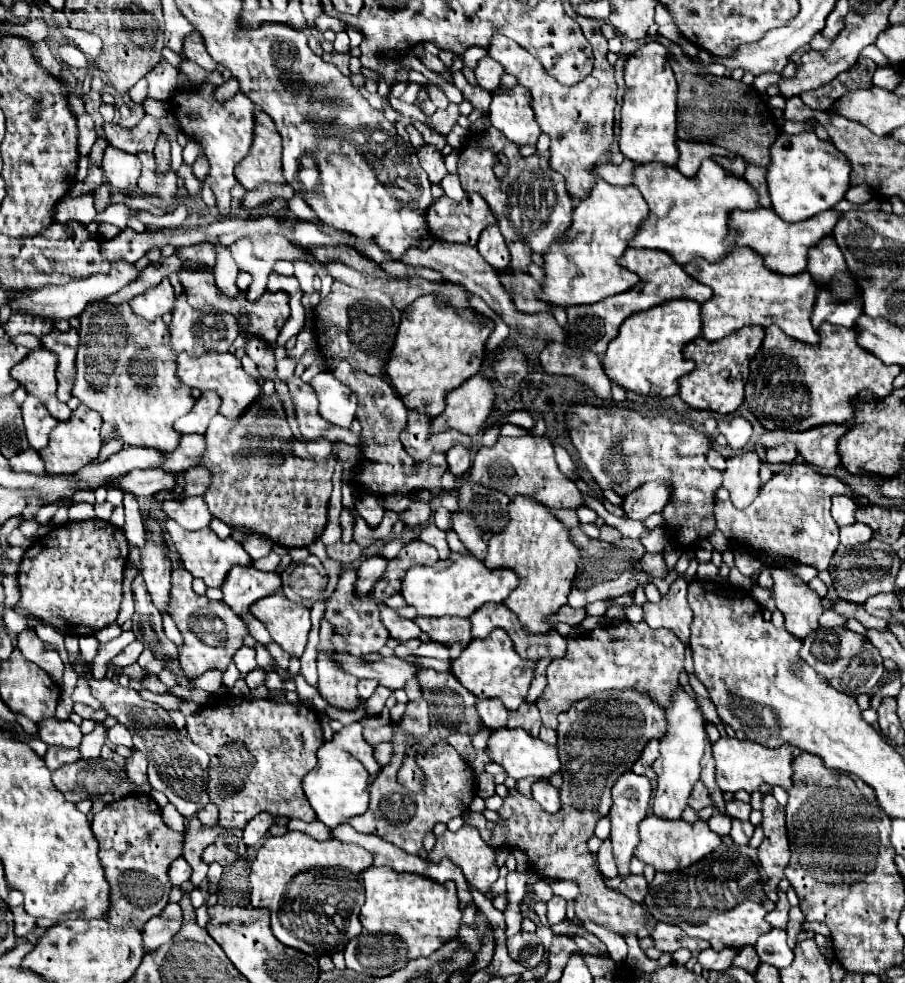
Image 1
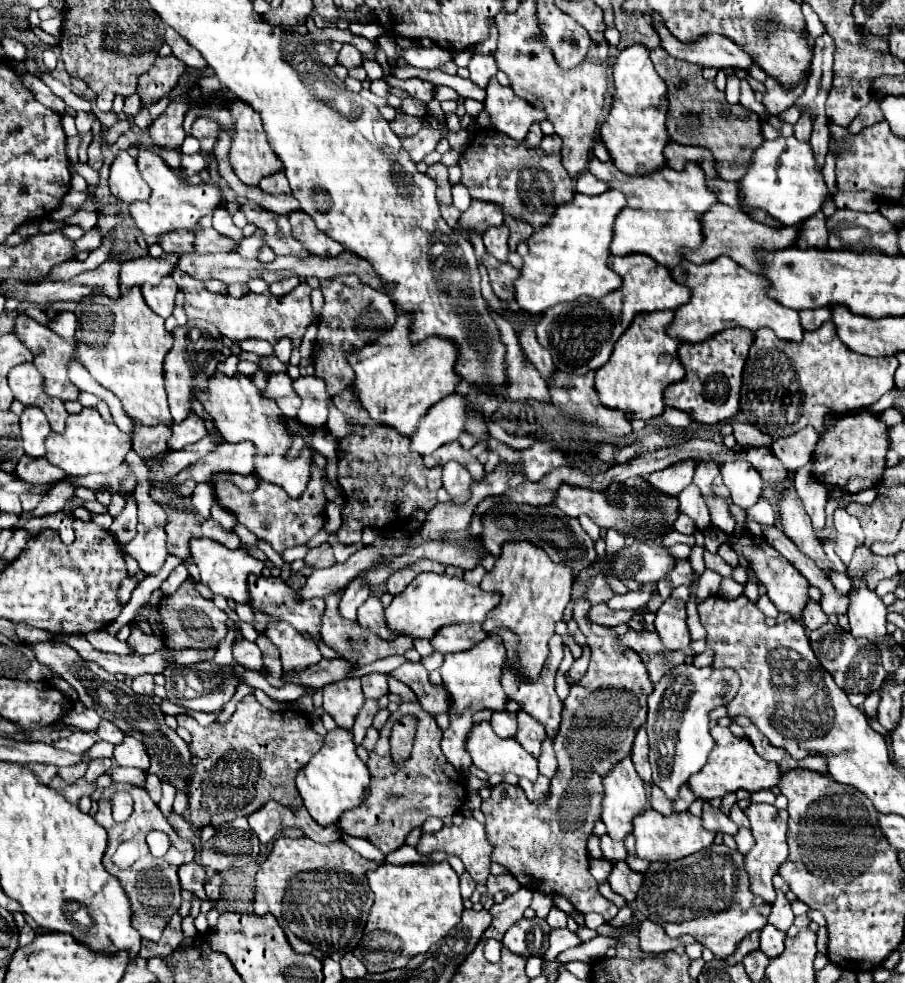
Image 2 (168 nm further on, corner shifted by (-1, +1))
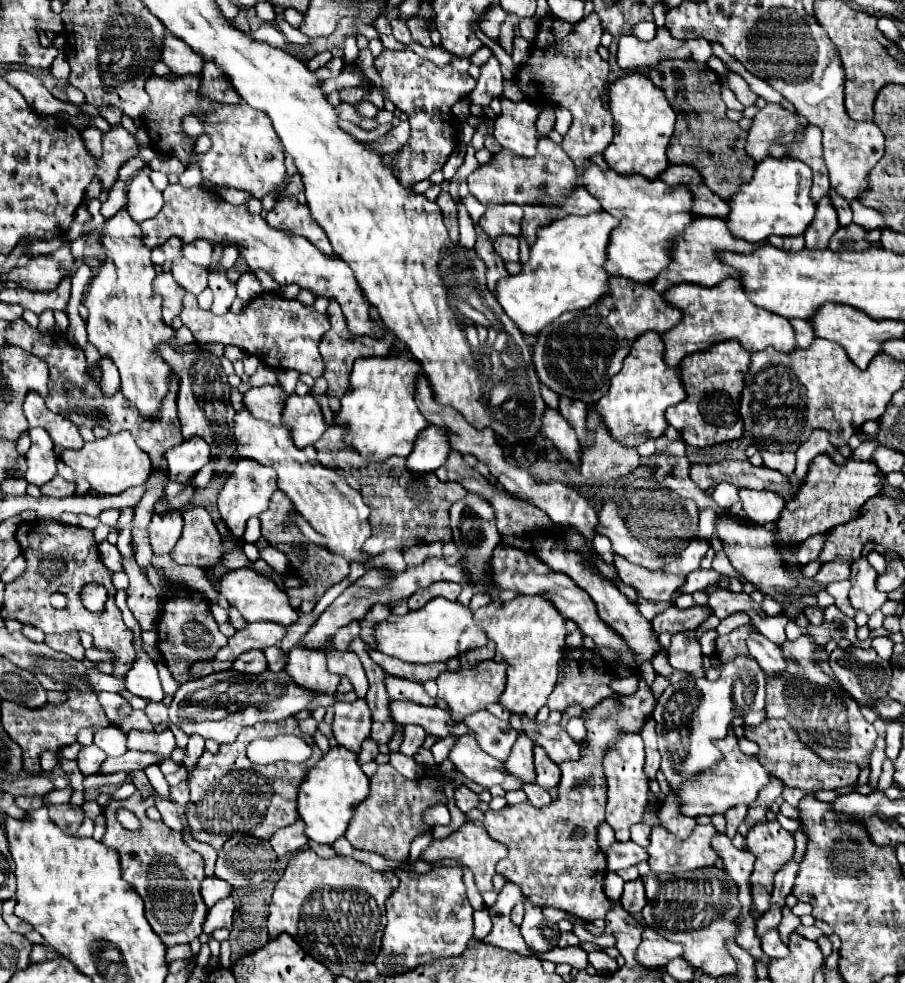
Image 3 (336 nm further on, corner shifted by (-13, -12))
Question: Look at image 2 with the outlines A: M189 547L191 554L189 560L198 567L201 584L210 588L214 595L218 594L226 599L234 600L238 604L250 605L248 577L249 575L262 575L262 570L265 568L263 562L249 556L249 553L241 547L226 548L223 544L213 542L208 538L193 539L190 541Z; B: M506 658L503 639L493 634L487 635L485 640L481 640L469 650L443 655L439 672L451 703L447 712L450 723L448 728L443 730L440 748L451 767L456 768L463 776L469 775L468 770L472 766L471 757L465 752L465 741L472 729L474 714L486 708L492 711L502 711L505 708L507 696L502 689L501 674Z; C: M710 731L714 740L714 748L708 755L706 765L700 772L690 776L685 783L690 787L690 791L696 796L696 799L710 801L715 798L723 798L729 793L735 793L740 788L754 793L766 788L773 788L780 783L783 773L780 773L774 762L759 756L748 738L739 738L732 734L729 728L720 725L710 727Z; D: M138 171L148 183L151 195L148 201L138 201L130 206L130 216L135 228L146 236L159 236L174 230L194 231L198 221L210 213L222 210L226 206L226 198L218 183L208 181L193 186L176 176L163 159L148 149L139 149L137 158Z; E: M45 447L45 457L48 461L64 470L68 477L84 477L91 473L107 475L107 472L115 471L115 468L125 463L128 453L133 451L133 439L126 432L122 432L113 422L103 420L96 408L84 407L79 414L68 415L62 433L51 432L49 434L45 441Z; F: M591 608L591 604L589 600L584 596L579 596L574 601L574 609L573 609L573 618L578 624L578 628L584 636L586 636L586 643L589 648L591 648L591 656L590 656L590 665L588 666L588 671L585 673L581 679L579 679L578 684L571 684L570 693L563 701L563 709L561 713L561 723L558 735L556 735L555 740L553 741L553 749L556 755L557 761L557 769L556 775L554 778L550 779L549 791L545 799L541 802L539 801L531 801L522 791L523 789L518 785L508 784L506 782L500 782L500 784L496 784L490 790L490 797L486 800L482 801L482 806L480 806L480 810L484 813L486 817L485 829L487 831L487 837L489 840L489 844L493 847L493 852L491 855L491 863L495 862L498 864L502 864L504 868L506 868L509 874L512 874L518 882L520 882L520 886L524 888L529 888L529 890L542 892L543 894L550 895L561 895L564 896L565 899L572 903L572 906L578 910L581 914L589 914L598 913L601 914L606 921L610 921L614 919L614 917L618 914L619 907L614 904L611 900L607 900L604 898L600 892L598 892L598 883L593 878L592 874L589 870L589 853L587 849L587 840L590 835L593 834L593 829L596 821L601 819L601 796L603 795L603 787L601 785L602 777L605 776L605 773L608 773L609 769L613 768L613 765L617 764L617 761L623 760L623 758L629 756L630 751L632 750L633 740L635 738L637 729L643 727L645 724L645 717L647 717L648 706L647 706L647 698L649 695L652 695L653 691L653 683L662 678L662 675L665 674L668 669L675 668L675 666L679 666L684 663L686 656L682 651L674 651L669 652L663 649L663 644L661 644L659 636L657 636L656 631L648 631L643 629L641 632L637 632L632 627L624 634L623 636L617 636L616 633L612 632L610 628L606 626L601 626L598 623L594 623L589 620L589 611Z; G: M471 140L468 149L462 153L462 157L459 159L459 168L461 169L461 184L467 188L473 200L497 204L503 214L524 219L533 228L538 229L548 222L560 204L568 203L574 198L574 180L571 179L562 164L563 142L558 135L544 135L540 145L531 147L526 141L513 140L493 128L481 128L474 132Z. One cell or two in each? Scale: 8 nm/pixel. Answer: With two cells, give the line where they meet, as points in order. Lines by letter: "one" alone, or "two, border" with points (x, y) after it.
A: one
B: one
C: one
D: one
E: one
F: two, border (618, 638), (637, 653), (653, 682)
G: one

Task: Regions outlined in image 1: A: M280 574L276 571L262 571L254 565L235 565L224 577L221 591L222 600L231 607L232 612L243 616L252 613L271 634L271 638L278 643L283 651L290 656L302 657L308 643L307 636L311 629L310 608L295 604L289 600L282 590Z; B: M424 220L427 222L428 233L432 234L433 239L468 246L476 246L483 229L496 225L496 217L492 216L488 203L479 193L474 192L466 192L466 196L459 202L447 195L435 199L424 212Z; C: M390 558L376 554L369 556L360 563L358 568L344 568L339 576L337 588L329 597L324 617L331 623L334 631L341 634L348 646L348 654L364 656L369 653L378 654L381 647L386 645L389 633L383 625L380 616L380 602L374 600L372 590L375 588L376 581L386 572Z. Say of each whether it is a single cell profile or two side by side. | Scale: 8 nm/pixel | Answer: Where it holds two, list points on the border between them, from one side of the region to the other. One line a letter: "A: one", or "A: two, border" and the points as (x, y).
A: two, border (281, 590), (277, 589), (272, 593), (259, 597), (247, 608), (248, 611)
B: one
C: two, border (358, 568), (356, 570), (354, 590), (359, 595), (368, 591), (371, 592)

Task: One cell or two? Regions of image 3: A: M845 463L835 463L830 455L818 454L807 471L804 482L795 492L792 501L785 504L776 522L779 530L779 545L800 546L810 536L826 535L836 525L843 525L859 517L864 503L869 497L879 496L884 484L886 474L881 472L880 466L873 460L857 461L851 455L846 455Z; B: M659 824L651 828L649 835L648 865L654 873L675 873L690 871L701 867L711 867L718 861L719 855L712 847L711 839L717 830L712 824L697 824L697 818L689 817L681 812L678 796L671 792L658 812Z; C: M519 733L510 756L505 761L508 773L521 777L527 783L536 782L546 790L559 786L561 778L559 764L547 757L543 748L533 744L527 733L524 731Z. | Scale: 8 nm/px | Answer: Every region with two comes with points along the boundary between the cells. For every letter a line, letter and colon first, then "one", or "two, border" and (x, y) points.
A: one
B: two, border (697, 824), (682, 839), (660, 825)
C: two, border (533, 744), (532, 755), (535, 781)

